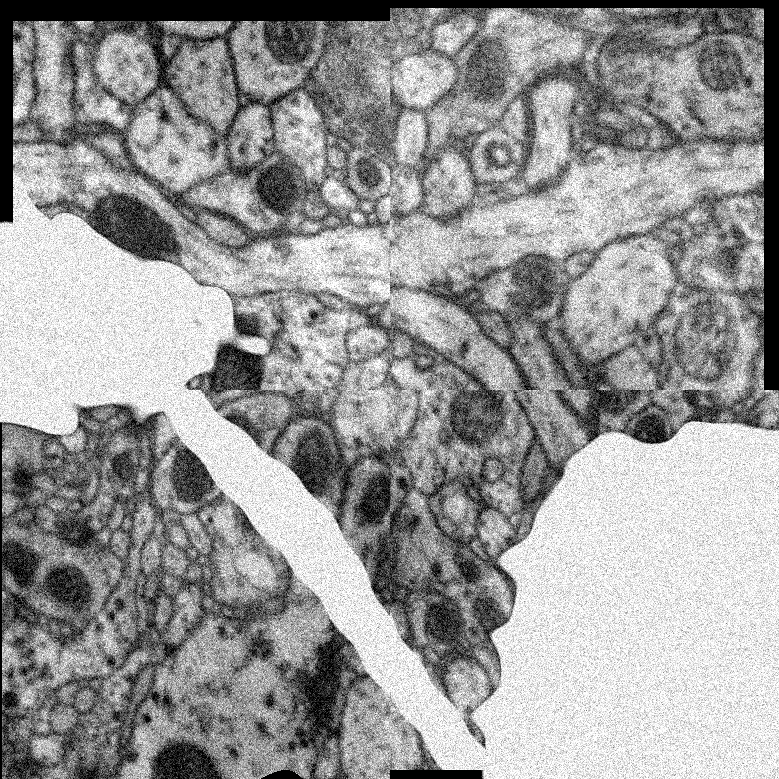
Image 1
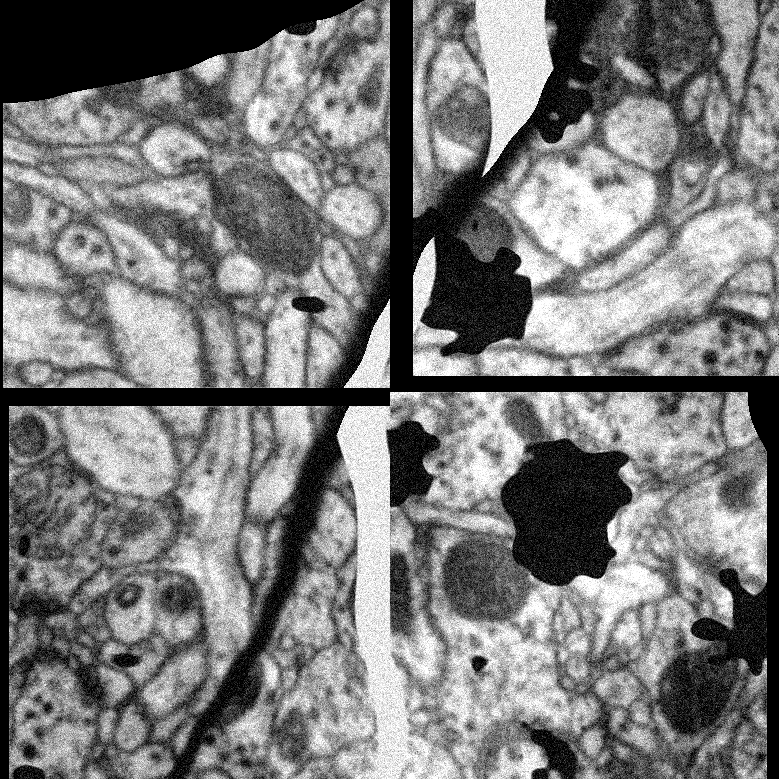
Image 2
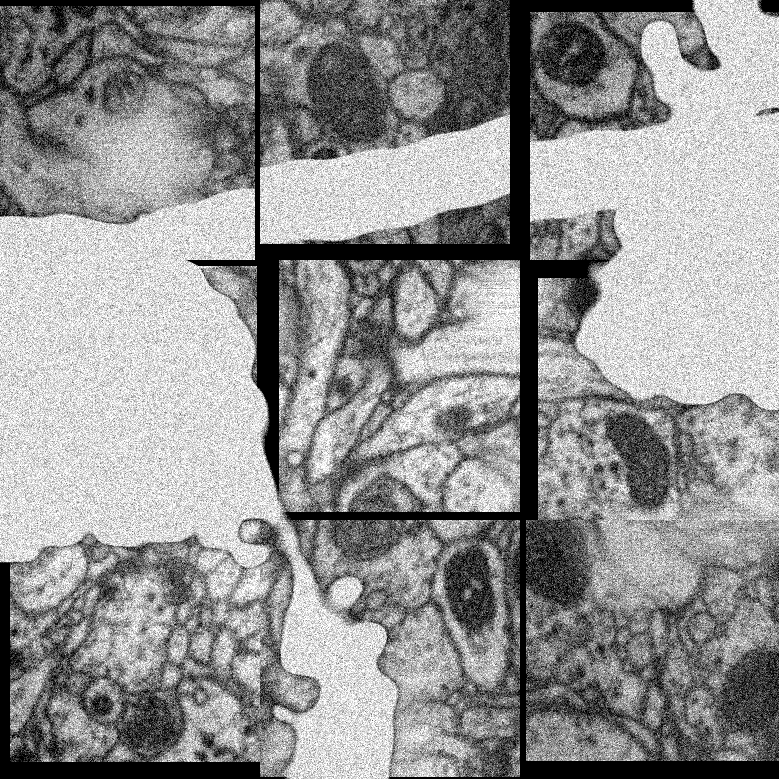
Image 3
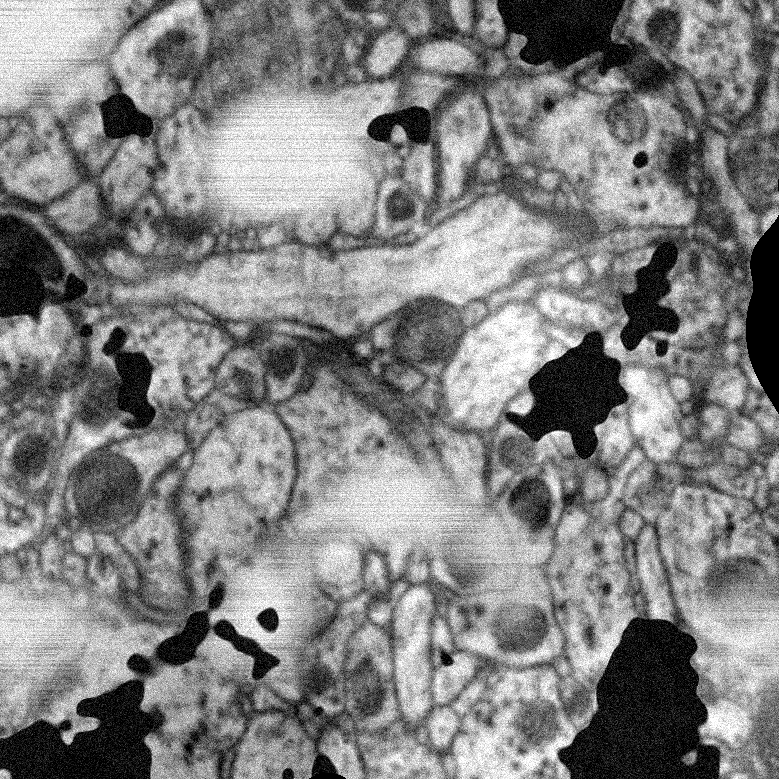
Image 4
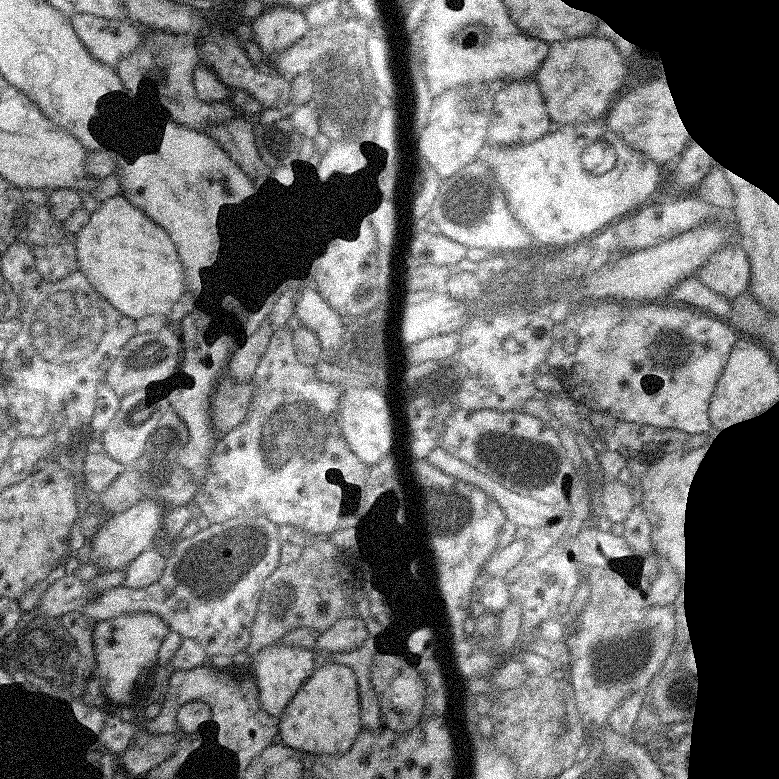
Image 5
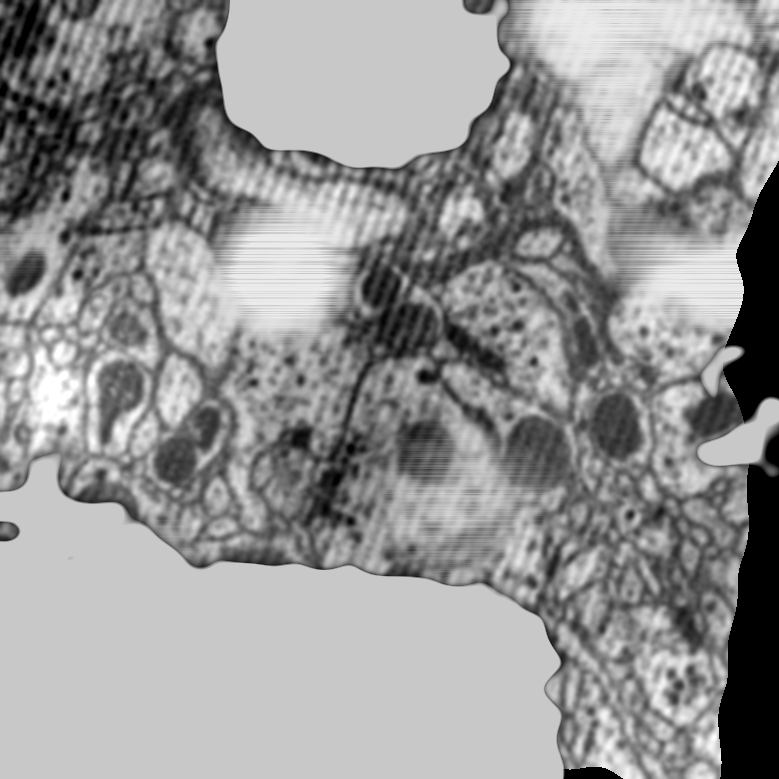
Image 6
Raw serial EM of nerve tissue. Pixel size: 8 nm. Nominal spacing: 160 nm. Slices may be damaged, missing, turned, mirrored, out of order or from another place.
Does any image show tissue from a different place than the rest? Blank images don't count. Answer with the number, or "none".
none

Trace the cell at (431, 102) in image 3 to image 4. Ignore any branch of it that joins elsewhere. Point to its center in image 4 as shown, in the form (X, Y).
(361, 112)

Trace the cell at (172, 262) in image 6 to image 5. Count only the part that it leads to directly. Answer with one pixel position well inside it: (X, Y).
(132, 261)

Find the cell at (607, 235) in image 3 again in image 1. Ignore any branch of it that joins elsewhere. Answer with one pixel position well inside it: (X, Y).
(249, 140)

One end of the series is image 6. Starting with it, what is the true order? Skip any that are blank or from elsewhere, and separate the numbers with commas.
6, 4, 1, 3, 2, 5

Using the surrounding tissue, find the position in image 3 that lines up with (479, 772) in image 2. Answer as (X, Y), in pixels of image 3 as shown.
(506, 756)

